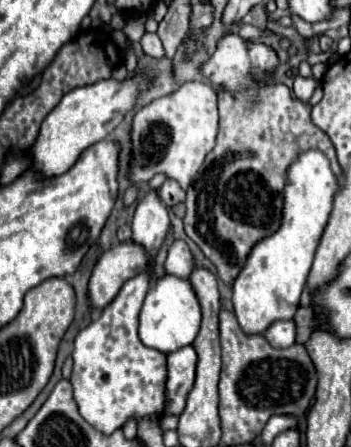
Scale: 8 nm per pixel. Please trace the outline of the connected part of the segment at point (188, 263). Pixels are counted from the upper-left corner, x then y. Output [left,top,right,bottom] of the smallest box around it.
[164,239,194,279]

